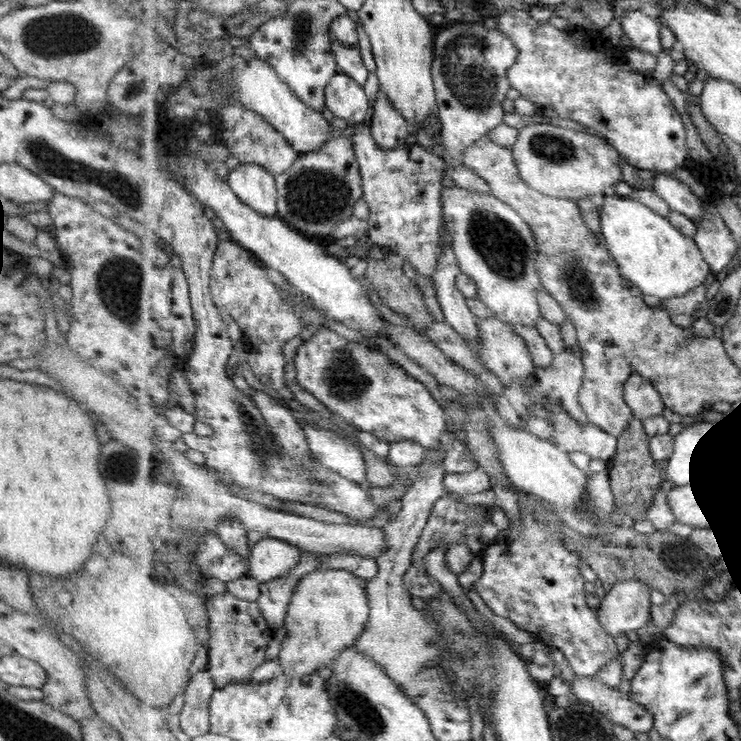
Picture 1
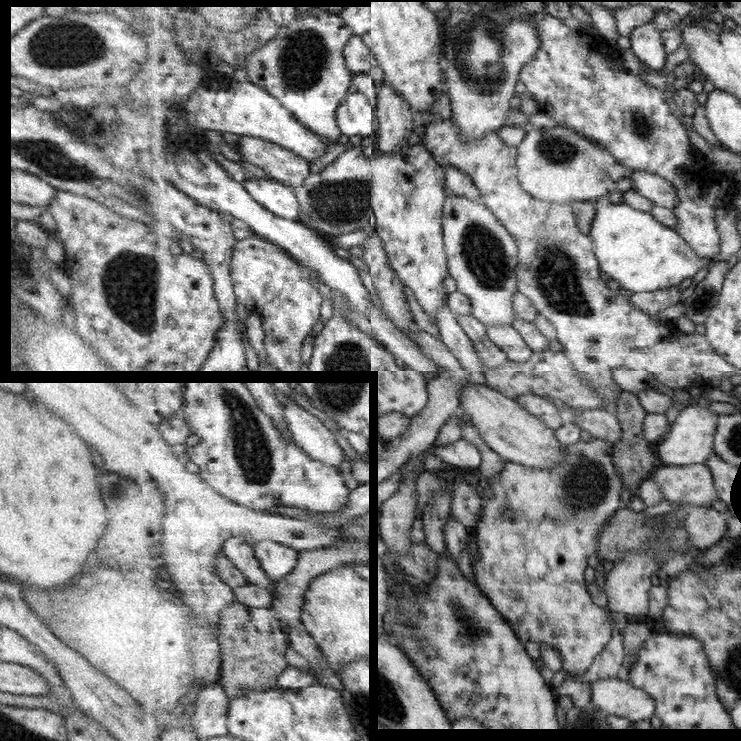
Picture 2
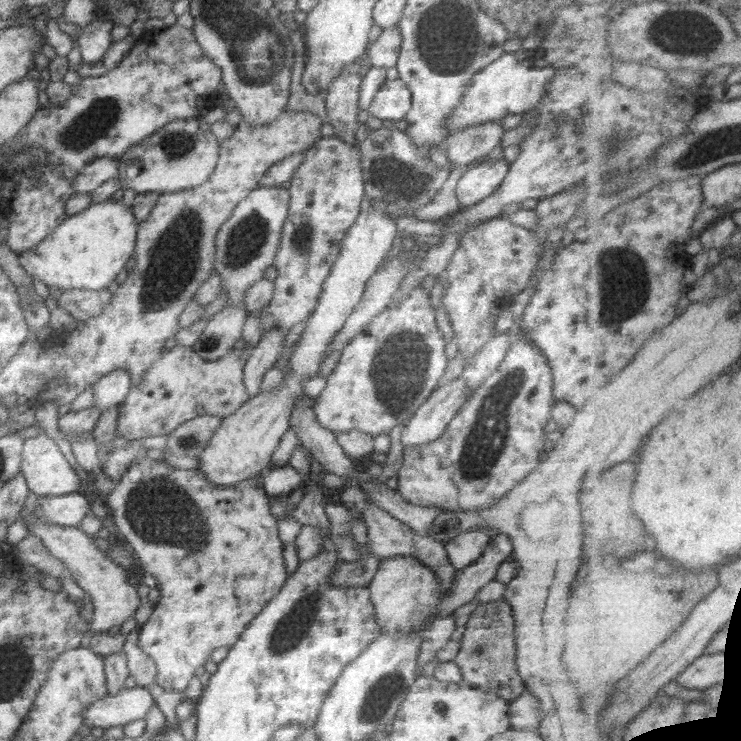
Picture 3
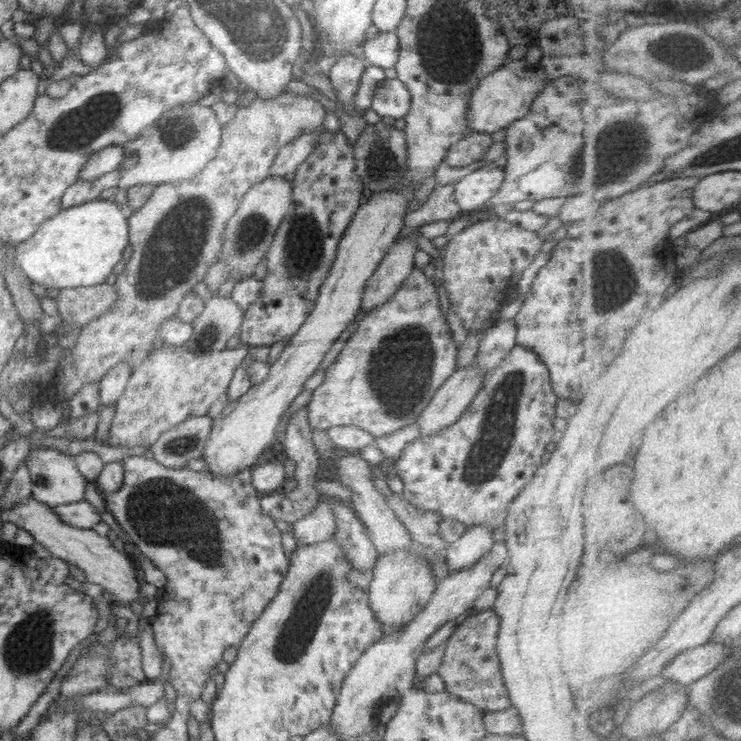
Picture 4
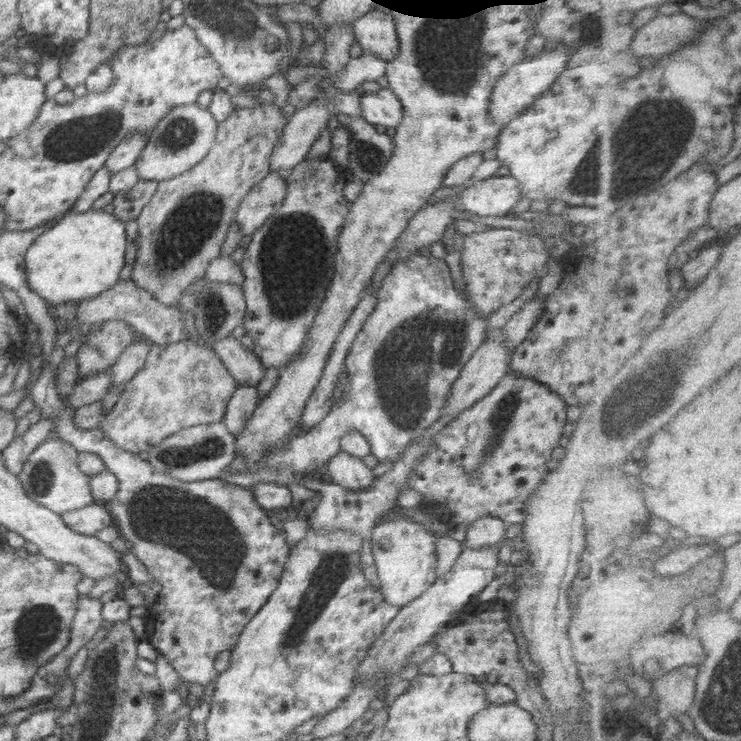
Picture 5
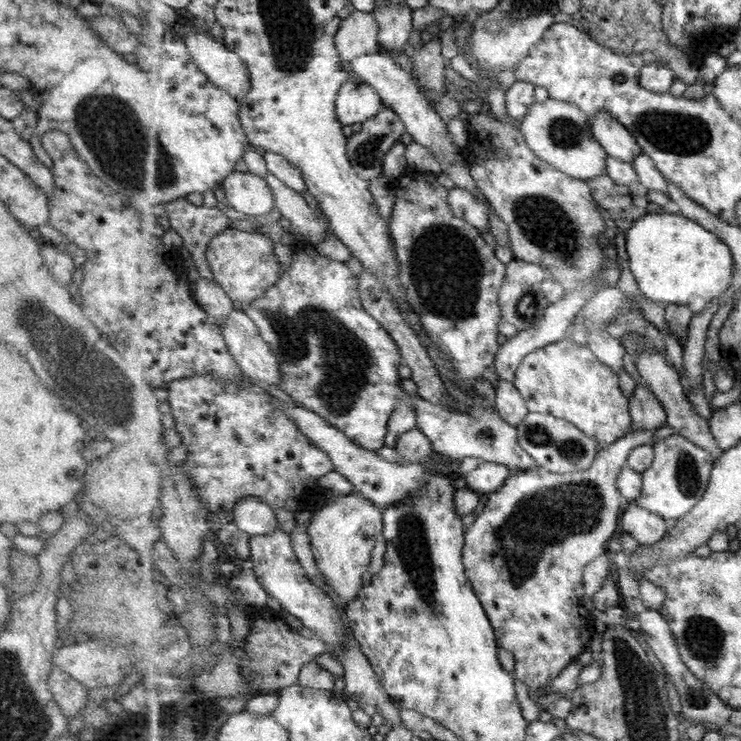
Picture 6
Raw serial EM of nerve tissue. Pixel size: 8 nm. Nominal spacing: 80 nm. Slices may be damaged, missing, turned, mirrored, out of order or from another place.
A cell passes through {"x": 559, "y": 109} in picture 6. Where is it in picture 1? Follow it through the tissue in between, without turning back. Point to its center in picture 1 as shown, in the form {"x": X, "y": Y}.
{"x": 559, "y": 164}

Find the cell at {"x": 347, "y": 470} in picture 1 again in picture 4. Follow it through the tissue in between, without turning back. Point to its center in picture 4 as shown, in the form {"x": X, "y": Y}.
{"x": 454, "y": 394}

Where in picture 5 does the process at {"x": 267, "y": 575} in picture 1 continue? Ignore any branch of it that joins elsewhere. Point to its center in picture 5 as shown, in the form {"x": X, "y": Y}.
{"x": 484, "y": 532}

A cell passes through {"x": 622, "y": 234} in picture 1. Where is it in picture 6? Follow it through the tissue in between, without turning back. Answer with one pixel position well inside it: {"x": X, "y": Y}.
{"x": 673, "y": 259}

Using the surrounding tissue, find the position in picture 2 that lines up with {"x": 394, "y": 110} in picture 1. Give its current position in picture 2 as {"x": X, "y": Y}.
{"x": 400, "y": 115}

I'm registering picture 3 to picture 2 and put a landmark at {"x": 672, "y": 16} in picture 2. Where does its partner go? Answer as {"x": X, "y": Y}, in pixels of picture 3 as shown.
{"x": 74, "y": 7}

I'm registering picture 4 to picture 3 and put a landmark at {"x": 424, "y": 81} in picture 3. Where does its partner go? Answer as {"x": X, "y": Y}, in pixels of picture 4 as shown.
{"x": 424, "y": 85}

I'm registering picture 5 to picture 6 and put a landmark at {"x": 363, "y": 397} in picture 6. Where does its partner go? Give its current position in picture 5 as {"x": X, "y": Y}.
{"x": 387, "y": 410}

